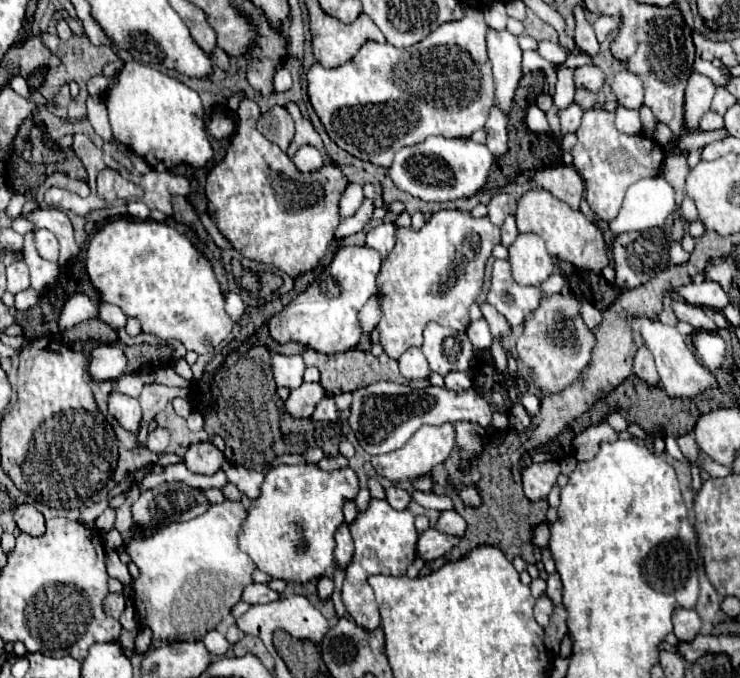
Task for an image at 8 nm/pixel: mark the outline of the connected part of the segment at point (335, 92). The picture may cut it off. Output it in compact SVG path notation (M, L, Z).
M469 9L467 15L461 19L461 21L449 21L449 23L443 23L439 25L435 31L431 31L423 41L407 47L407 49L397 49L389 43L377 43L377 41L367 41L361 45L359 53L345 65L339 65L335 69L325 69L323 65L315 63L309 73L307 73L307 83L309 83L309 99L311 99L311 105L313 109L317 111L321 123L325 125L329 137L341 147L345 149L347 153L355 155L357 159L363 159L363 161L371 161L375 165L381 165L381 167L389 167L391 161L393 161L393 155L405 147L405 145L417 145L421 141L425 141L427 137L431 135L443 135L443 137L471 137L473 131L477 129L483 129L485 121L487 121L487 115L489 115L489 109L493 107L495 103L495 85L493 85L493 73L491 73L491 61L487 57L487 49L485 49L485 21L483 21L483 13L477 11L477 9Z

